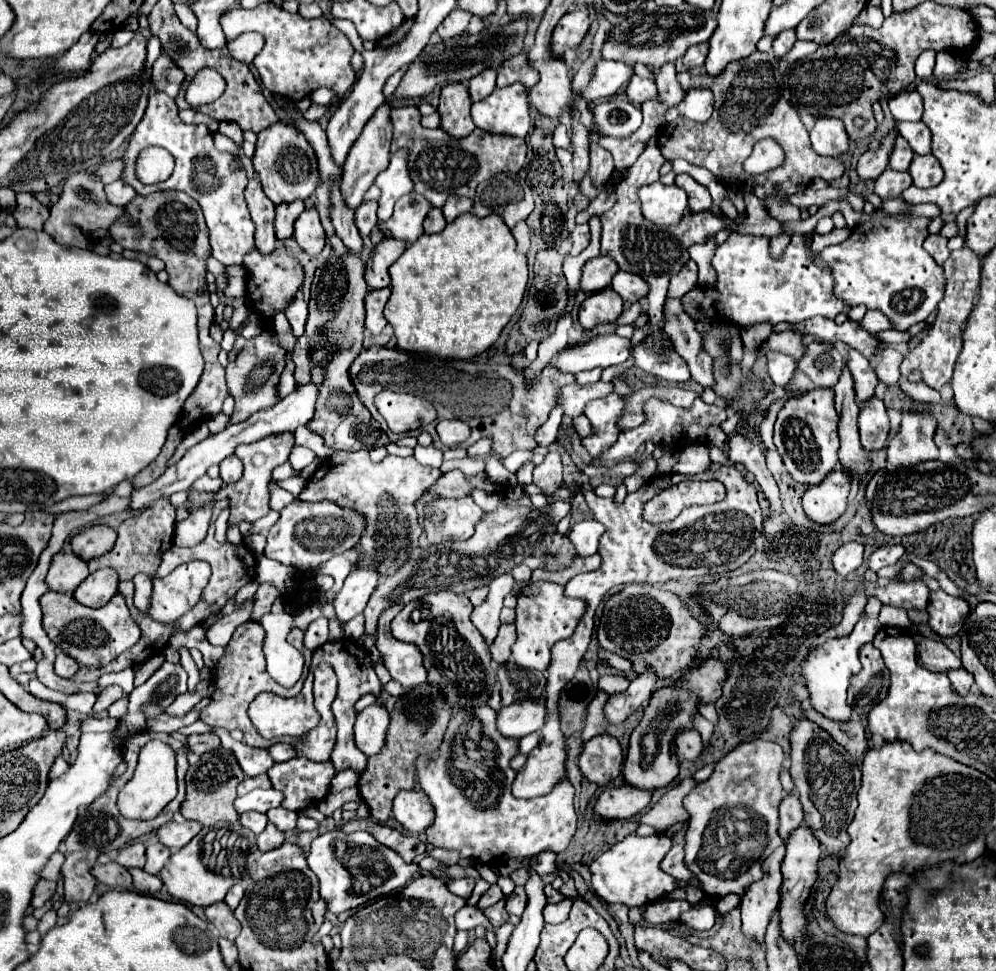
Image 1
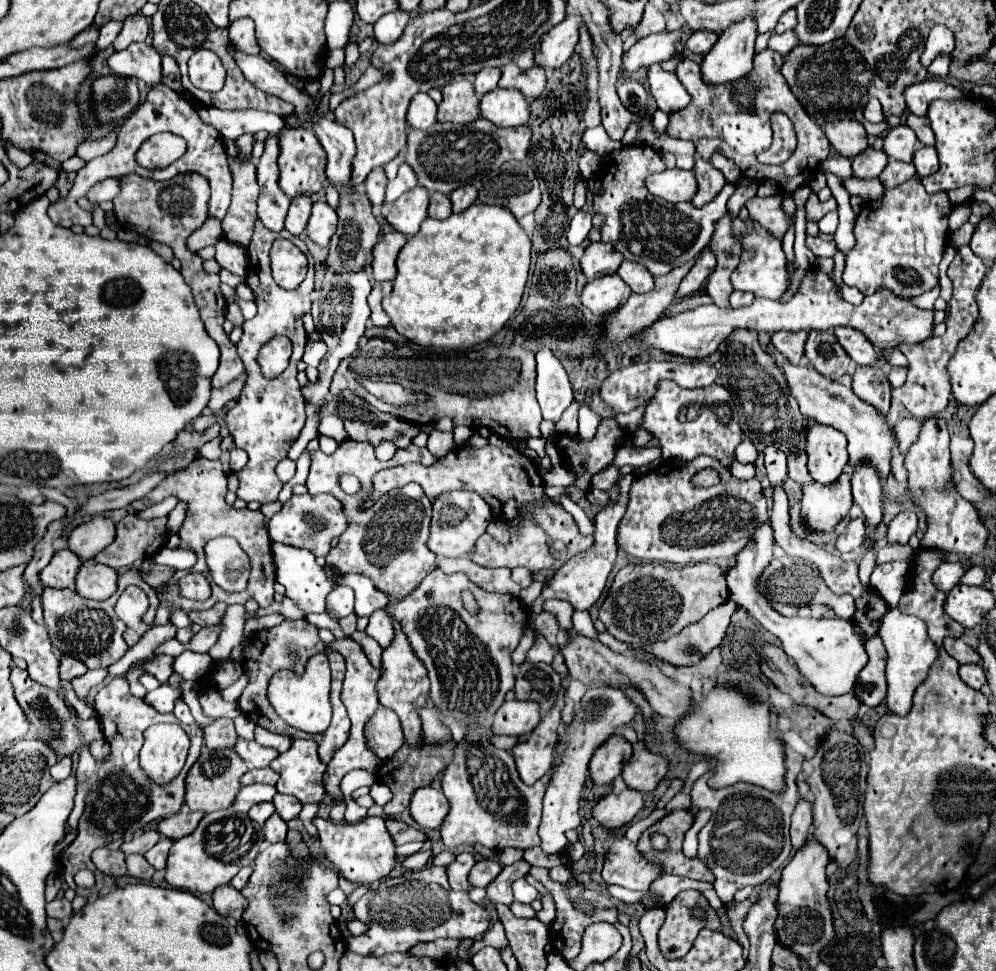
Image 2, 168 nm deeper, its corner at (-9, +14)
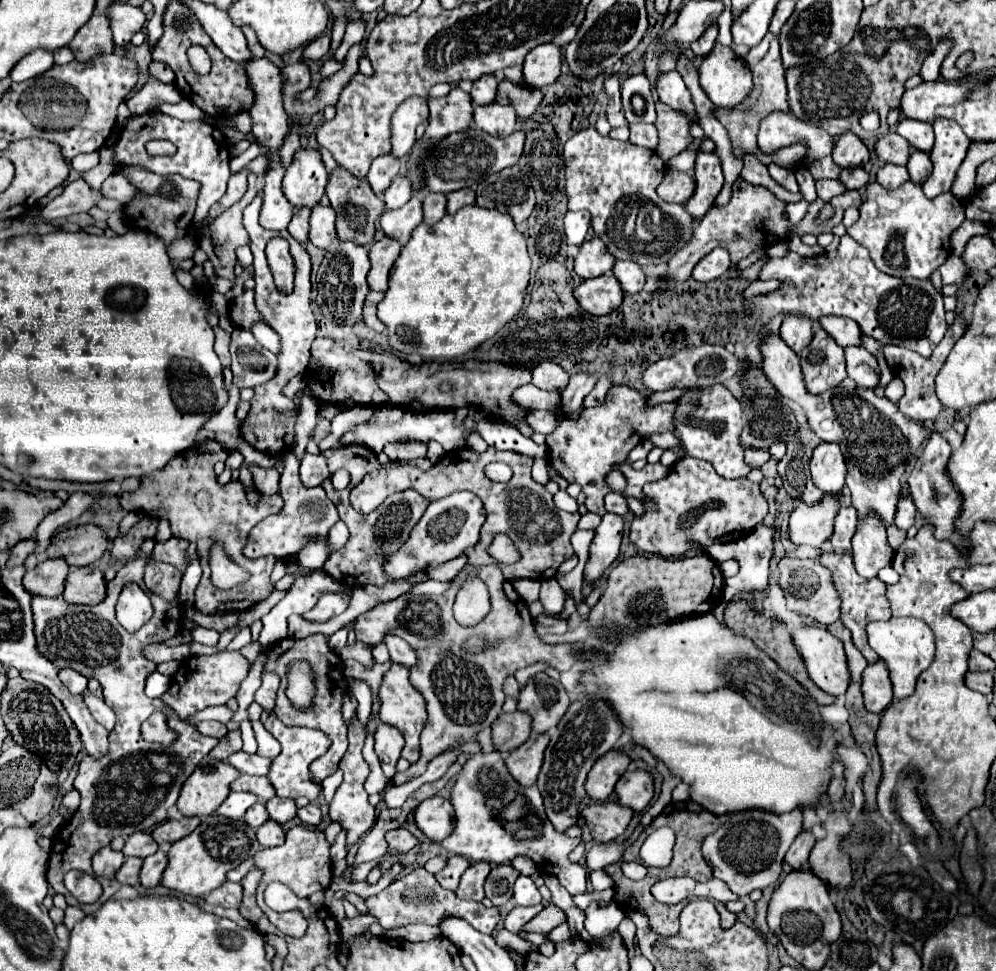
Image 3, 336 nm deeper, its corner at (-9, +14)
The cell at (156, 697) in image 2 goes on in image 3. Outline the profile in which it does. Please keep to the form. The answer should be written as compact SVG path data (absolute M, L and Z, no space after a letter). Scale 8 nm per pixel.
M152 672L146 678L146 696L148 698L160 698L162 694L166 694L170 688L170 678L162 676L160 672Z

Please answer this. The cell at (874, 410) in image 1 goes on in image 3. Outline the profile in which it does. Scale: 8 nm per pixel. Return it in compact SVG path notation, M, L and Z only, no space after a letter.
M846 348L846 370L856 386L876 390L880 386L880 366L876 358L864 348Z

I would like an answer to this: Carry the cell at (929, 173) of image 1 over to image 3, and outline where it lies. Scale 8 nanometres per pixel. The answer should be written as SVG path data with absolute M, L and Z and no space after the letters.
M914 150L910 160L908 160L908 172L910 172L910 180L916 184L922 184L930 172L932 172L932 164L930 164L930 156L926 152L918 152Z

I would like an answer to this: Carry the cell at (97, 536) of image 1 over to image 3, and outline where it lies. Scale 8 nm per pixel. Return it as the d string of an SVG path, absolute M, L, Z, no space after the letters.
M82 524L62 530L48 546L48 558L64 558L68 566L90 566L108 546L108 536L94 524Z

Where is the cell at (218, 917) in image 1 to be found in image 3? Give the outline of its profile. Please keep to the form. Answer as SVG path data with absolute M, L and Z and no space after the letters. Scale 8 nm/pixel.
M224 882L216 890L212 890L206 896L206 902L212 906L224 906L224 908L240 908L242 904L242 886L234 882Z

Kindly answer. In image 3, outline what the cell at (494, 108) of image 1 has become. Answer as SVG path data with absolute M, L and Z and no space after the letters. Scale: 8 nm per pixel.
M498 102L486 104L486 106L474 106L474 122L480 130L492 134L492 136L502 136L506 138L508 134L514 132L516 128L516 112L514 108L502 106Z

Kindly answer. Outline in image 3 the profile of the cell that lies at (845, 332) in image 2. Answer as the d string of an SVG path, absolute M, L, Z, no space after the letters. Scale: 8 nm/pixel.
M826 316L820 320L822 328L838 342L838 346L862 346L862 330L858 324L850 318L838 318L838 316Z

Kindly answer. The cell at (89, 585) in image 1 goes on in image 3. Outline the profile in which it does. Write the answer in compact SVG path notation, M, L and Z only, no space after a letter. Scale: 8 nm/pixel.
M72 568L66 578L64 600L70 604L100 604L106 598L104 574L94 568Z

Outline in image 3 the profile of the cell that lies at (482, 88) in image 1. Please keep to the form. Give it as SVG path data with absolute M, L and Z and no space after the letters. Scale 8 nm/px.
M486 74L486 76L480 76L476 82L474 82L474 88L472 88L472 100L474 104L490 104L494 102L496 98L496 86L498 86L498 80L494 74Z

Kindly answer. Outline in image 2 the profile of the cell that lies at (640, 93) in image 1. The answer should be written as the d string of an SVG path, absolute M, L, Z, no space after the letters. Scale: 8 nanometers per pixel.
M653 64L648 70L650 92L658 108L666 114L684 108L690 102L690 96L674 72L662 70L660 64Z

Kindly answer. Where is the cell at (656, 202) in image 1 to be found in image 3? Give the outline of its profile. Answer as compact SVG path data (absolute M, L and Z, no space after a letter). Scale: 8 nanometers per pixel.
M668 170L656 192L664 202L684 204L694 194L694 188L696 188L696 182L688 172Z

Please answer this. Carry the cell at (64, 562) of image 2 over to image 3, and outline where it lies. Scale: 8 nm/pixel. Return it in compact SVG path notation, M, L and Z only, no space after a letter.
M42 560L38 562L38 566L30 572L24 574L24 588L32 594L32 596L50 596L50 598L58 598L62 596L62 588L68 576L68 564L64 560Z

